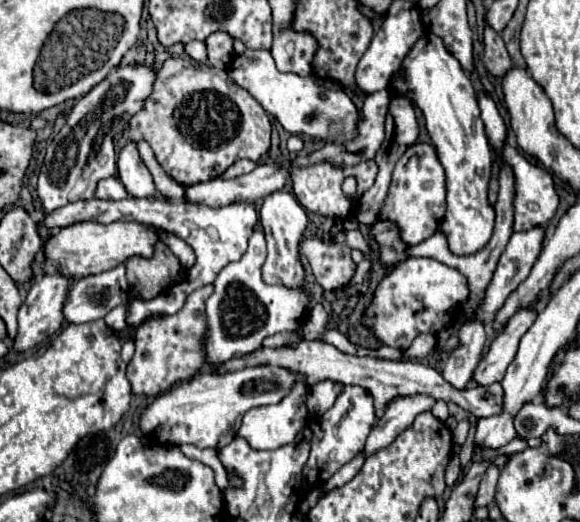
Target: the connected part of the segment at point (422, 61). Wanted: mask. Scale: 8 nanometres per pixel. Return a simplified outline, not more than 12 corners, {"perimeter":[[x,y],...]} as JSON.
{"perimeter":[[427,32],[391,90],[421,108],[445,166],[439,230],[455,256],[489,242],[493,152],[475,88]]}

